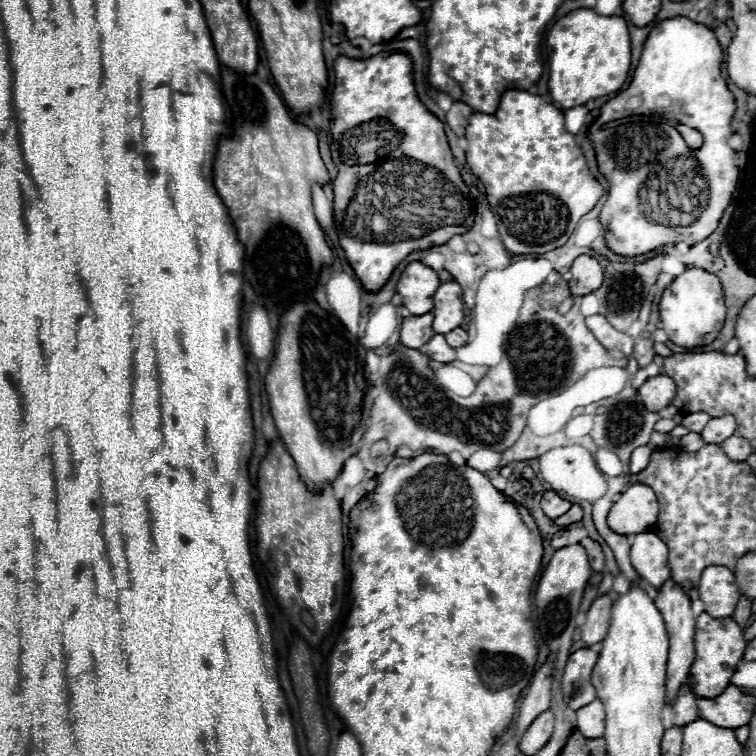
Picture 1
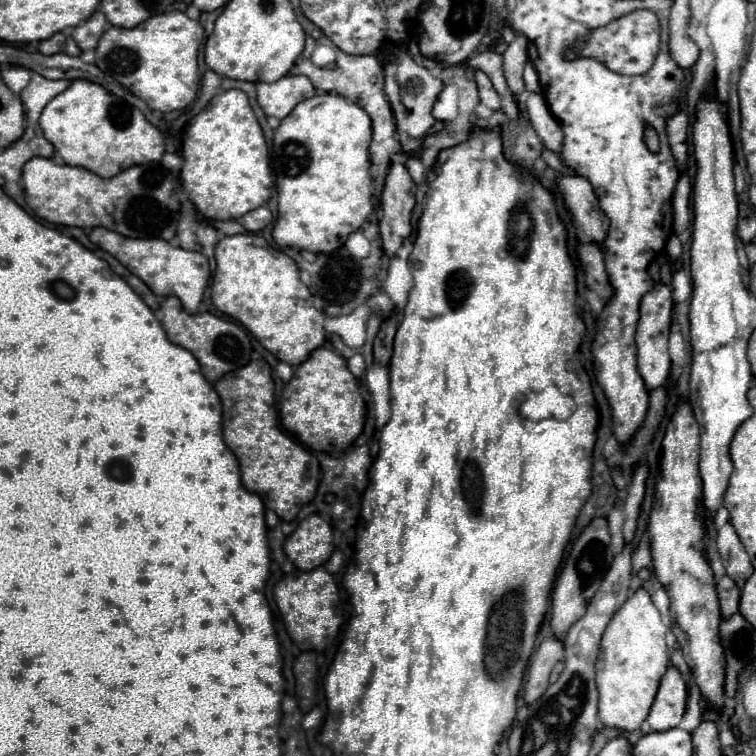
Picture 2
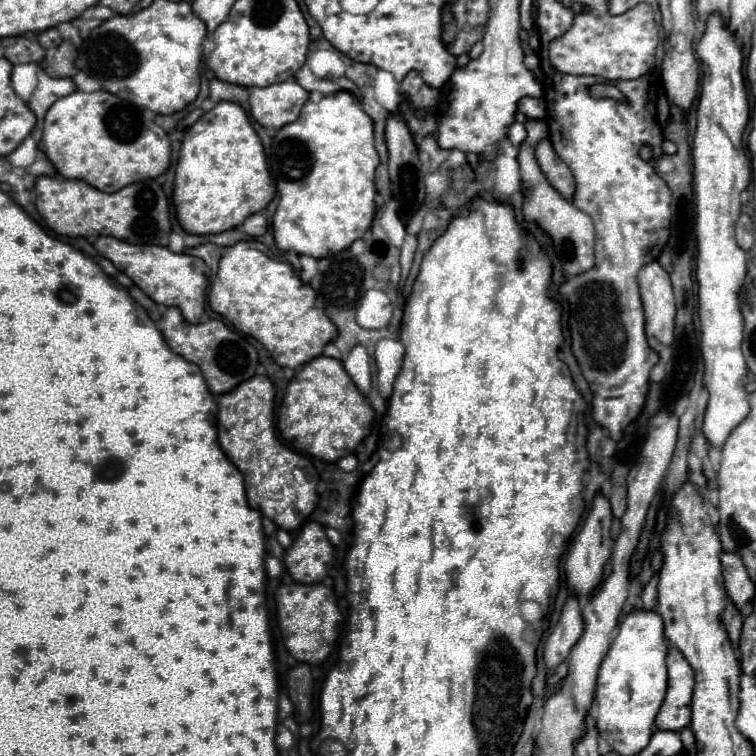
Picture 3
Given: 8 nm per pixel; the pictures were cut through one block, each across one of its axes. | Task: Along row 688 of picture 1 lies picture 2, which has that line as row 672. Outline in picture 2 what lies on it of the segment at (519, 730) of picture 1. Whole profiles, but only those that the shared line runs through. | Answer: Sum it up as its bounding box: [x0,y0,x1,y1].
[524,636,564,704]

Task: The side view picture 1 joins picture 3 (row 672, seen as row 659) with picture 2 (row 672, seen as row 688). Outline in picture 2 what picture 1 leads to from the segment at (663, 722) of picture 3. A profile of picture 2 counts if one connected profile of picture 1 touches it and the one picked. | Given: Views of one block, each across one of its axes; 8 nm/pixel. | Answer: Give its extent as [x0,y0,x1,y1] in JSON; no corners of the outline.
[648,668,686,732]

